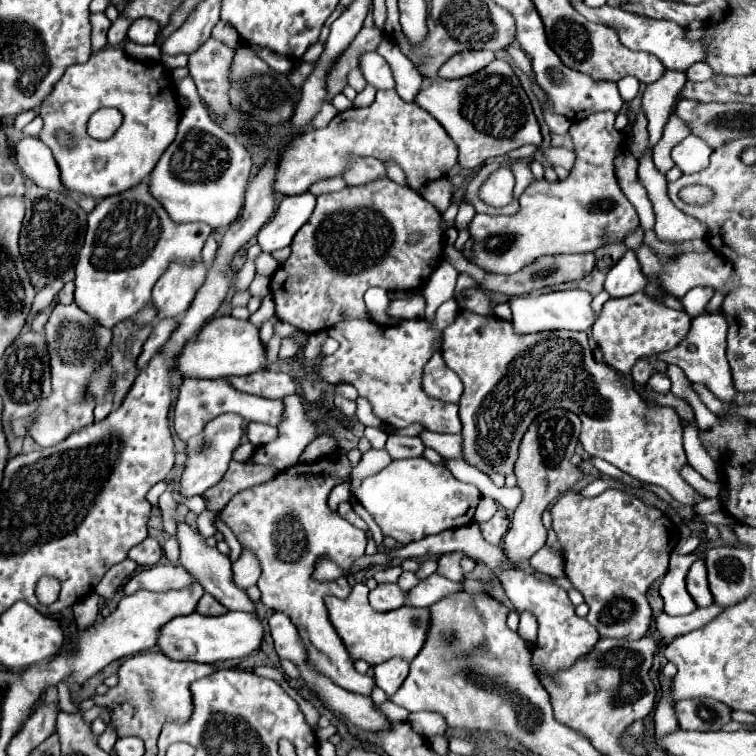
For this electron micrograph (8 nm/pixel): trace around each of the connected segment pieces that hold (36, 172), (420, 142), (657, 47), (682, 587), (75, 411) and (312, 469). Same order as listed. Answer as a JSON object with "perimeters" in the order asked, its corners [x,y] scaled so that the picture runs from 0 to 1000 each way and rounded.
{"perimeters":[[[[29,183],[21,193],[21,214],[26,225],[45,238],[48,246],[61,249],[61,251],[74,251],[79,257],[90,257],[87,246],[82,243],[79,235],[79,222],[74,220],[74,212],[66,201],[66,196],[53,188],[53,183]]],[[[500,119],[497,132],[487,143],[463,143],[450,148],[431,169],[389,177],[365,204],[362,254],[386,259],[405,254],[423,235],[450,233],[458,220],[458,206],[495,206],[500,212],[521,212],[537,230],[545,251],[593,233],[603,217],[606,198],[587,169],[550,135],[534,135],[524,119]]],[[[765,3],[762,5],[762,13],[775,21],[778,26],[786,26],[786,29],[794,29],[799,34],[807,34],[815,40],[820,56],[833,63],[833,66],[844,66],[844,69],[857,69],[857,71],[865,71],[884,93],[910,93],[918,82],[926,82],[934,69],[926,58],[921,56],[910,56],[905,50],[905,37],[894,34],[892,29],[878,29],[878,26],[857,26],[857,24],[847,24],[847,21],[839,21],[833,16],[825,16],[823,11],[810,11],[810,8],[796,8],[796,11],[778,11],[772,3]]],[[[923,725],[921,730],[909,734],[888,733],[886,754],[876,765],[873,772],[873,788],[878,791],[878,810],[886,815],[902,815],[921,807],[918,794],[907,779],[907,761],[913,749],[934,730],[934,725]]],[[[77,402],[71,405],[66,423],[61,429],[61,450],[66,466],[66,497],[69,497],[69,524],[58,529],[50,550],[45,553],[40,577],[56,590],[71,590],[87,582],[95,571],[103,571],[119,561],[124,561],[124,532],[114,526],[114,508],[122,497],[122,489],[140,471],[140,460],[146,458],[148,439],[143,434],[127,431],[116,415],[111,415],[101,402]]],[[[447,595],[447,603],[426,606],[413,614],[392,614],[370,624],[357,638],[312,653],[291,677],[291,685],[310,704],[317,720],[328,725],[344,743],[347,759],[341,767],[347,799],[357,807],[376,810],[386,820],[418,886],[431,892],[455,913],[489,921],[497,899],[471,889],[450,841],[434,820],[434,810],[429,802],[429,788],[434,786],[458,791],[463,783],[463,772],[458,762],[450,762],[439,770],[423,770],[413,765],[418,743],[423,738],[439,741],[458,758],[471,738],[481,733],[484,706],[460,693],[444,677],[437,677],[437,672],[431,669],[439,646],[450,638],[462,636],[464,622],[466,616],[455,595]]]]}

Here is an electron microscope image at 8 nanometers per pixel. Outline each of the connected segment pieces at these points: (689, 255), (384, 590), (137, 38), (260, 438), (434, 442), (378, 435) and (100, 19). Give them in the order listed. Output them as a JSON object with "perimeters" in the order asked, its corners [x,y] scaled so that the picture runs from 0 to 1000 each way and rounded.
{"perimeters":[[[[847,323],[844,328],[839,328],[839,336],[847,347],[847,354],[849,354],[852,365],[857,370],[868,373],[868,378],[873,384],[878,384],[881,389],[886,389],[897,397],[918,378],[942,378],[944,384],[952,384],[960,376],[968,384],[974,378],[974,365],[971,365],[968,349],[960,341],[952,341],[944,331],[937,331],[937,333],[902,333],[892,341],[873,341],[857,323]]],[[[500,772],[489,788],[489,802],[500,810],[516,810],[524,807],[529,802],[534,802],[534,783],[529,783],[529,778],[524,772]]],[[[183,24],[169,37],[169,53],[180,56],[180,58],[204,58],[209,40],[212,40],[212,34],[206,26]]],[[[328,558],[328,563],[325,563],[325,577],[328,577],[328,582],[331,582],[336,590],[349,590],[349,587],[365,582],[368,569],[365,569],[362,563],[354,563],[354,561]]],[[[561,569],[556,579],[561,590],[574,593],[587,606],[608,606],[608,574],[577,574]]],[[[484,566],[481,569],[481,577],[492,587],[492,593],[508,593],[511,579],[513,579],[513,574],[508,569],[500,569],[500,566]]],[[[122,19],[119,21],[119,32],[122,32],[122,66],[132,66],[138,63],[140,56],[140,42],[146,37],[146,26],[140,24],[140,19]]]]}

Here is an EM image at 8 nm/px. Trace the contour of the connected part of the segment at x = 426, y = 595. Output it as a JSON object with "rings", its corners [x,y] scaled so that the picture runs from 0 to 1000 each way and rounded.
{"rings":[[[571,759],[569,765],[558,767],[553,775],[548,775],[537,786],[537,802],[563,804],[563,802],[571,802],[574,796],[579,796],[582,791],[587,791],[587,788],[608,780],[611,780],[611,775],[608,775],[607,770],[587,767],[585,762]]]}

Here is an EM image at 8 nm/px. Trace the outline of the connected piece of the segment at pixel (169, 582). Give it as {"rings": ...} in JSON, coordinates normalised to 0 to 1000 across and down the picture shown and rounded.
{"rings":[[[206,746],[201,751],[190,751],[180,757],[167,772],[164,772],[164,786],[177,786],[180,780],[201,780],[201,783],[217,783],[228,778],[243,778],[254,772],[257,765],[243,754],[238,746]]]}

